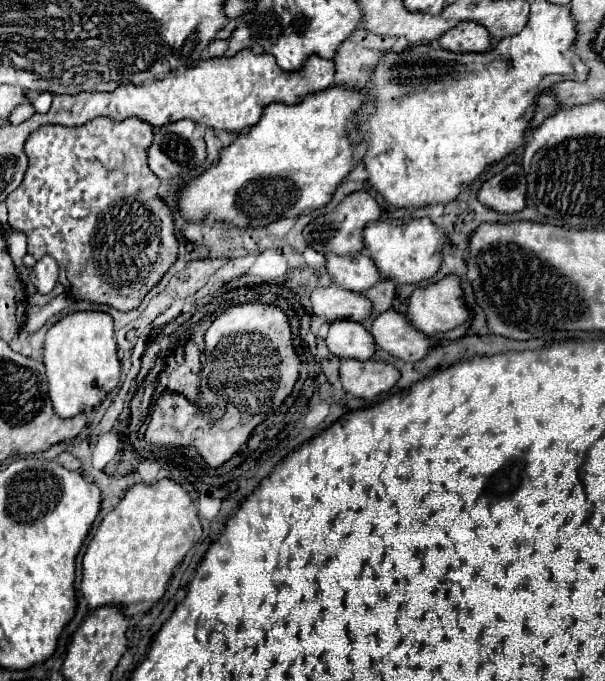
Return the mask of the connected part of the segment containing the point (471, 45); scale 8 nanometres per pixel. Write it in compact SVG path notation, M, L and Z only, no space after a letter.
M464 22L440 38L440 46L450 52L488 52L490 44L490 34L484 26Z

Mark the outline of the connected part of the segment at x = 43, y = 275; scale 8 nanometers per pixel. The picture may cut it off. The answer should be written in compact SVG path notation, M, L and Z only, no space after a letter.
M44 256L38 260L38 264L32 268L30 280L36 284L40 294L48 294L58 284L58 264L52 256Z

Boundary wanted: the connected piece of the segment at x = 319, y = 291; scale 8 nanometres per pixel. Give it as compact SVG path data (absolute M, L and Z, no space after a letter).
M332 284L330 288L316 288L310 300L312 300L312 312L326 318L328 322L346 318L362 322L372 312L372 302L364 294L344 290L336 284Z

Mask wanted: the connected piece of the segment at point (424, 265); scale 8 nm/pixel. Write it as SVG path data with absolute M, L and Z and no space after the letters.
M416 218L408 224L378 220L364 228L364 244L384 278L396 280L398 284L418 284L430 280L438 272L442 264L442 248L448 244L448 238L430 218Z

